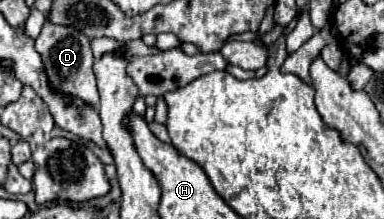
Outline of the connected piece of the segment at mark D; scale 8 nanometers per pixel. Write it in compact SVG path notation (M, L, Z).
M45 20L43 30L41 30L39 38L35 40L35 48L43 58L45 72L55 90L73 94L95 108L99 106L99 92L97 92L95 74L93 74L95 58L91 52L91 40L81 30L77 30L73 26L57 26L57 24L51 24Z

